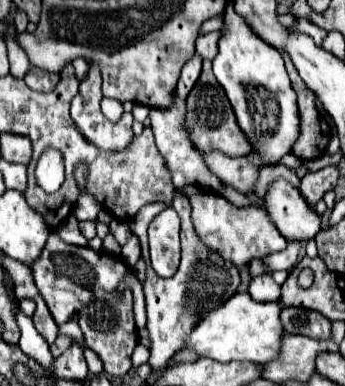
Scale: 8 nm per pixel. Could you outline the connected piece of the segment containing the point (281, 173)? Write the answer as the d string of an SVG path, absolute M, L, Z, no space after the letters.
M280 164L262 166L262 168L260 168L260 174L258 174L258 180L256 180L256 184L254 184L254 192L252 192L252 194L254 194L256 198L262 198L262 196L266 194L268 184L270 184L272 180L278 180L278 178L284 178L284 180L288 180L288 182L294 184L294 186L300 184L300 178L296 176L296 172L290 170L290 168L286 168L286 166L280 166Z

